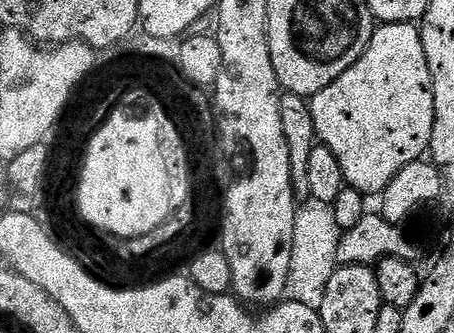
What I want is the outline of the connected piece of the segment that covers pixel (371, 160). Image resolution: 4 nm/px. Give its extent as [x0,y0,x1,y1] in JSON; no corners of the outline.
[309,25,435,196]

